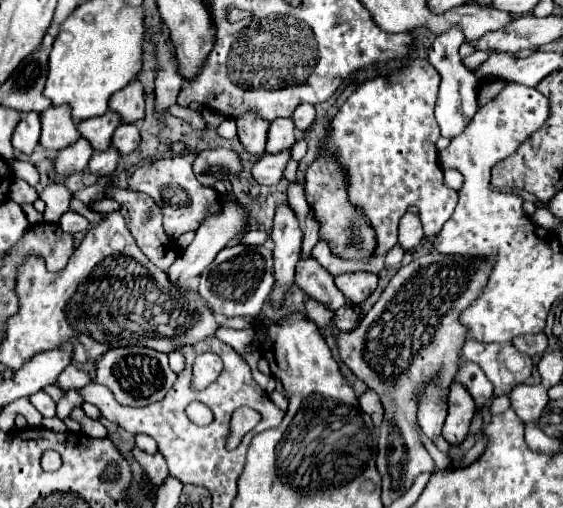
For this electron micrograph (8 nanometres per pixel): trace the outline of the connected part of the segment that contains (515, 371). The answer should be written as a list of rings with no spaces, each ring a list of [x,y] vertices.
[[[472,338],[462,346],[462,356],[478,362],[482,372],[494,384],[494,396],[510,394],[516,384],[524,384],[532,372],[532,358],[518,352],[512,344],[476,342]]]

